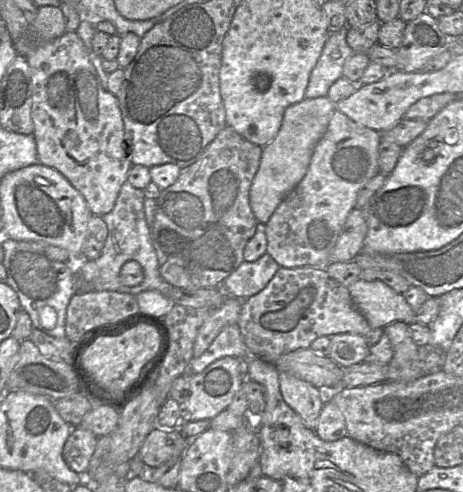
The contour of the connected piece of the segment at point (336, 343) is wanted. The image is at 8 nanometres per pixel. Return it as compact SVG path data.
M341 333L329 337L328 357L341 367L348 367L367 360L370 346L362 335Z

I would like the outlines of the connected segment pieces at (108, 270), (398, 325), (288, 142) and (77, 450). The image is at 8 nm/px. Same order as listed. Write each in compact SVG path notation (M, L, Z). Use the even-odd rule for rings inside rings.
M124 182L116 199L114 208L101 215L108 228L108 236L102 253L96 260L75 262L74 274L88 282L94 291L117 291L137 295L145 290L157 290L167 295L173 285L166 282L160 275L158 257L151 240L150 227L144 213L144 191ZM128 261L137 261L143 269L144 279L137 286L124 286L120 283L120 271Z
M394 322L384 329L393 348L393 357L388 363L389 370L403 368L406 364L419 358L419 347L413 342L408 325L404 322Z
M323 96L305 97L285 109L277 135L262 148L260 165L250 187L250 208L258 223L266 225L282 200L303 179L311 162L314 148L326 132L335 108L336 104L328 96Z
M73 427L64 448L63 458L67 465L77 474L84 475L89 468L93 453L95 452L98 437L89 430Z

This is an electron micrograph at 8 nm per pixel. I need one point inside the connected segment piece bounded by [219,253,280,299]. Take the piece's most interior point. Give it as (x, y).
(249, 278)

